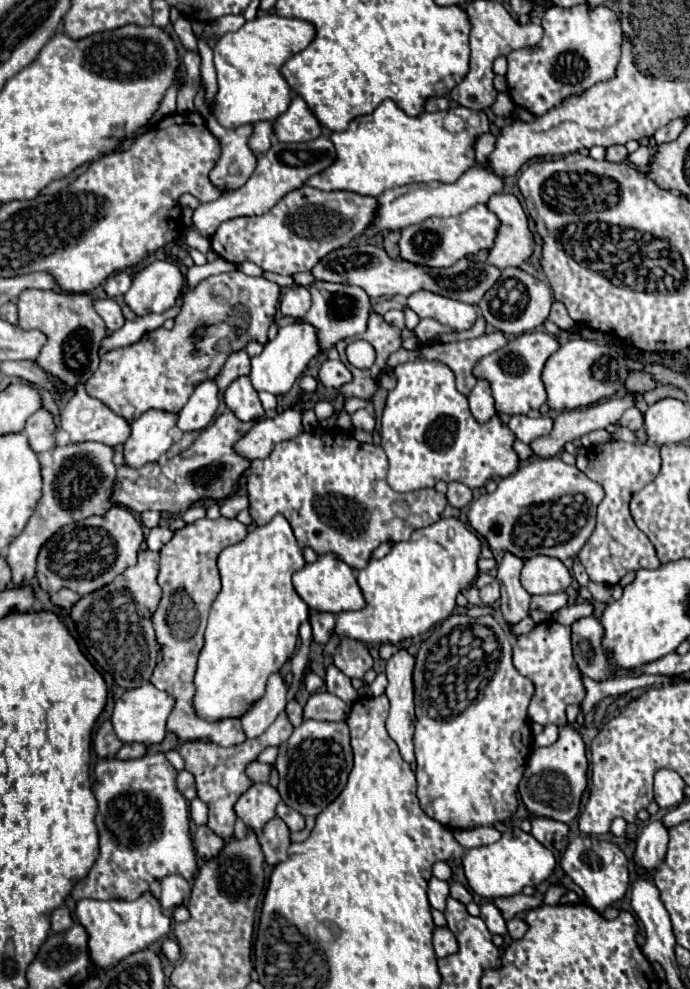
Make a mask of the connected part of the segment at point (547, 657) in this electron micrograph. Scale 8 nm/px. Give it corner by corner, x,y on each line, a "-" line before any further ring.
554,620
536,624
536,628
530,634
520,636
518,642
514,644
514,666
520,674
524,674
534,682
534,696
528,706
528,718
542,726
548,726
548,724
564,726
566,706
582,704
586,696
582,678
580,678
582,674
572,656
568,626
562,626

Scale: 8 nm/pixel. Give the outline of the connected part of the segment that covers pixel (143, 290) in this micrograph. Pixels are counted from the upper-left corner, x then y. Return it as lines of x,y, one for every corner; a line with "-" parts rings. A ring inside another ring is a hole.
156,260
134,276
124,302
136,316
150,312
164,312
174,306
178,294
184,290
184,276
178,266
168,260

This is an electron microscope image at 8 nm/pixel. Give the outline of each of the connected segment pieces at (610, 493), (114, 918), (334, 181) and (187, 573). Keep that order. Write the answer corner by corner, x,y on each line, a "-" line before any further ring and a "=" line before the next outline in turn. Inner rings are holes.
610,440
606,444
588,450
588,468
584,474
604,488
596,530
592,532
590,540
578,554
592,582
614,586
630,570
660,566
652,542
644,532
638,530
628,508
632,494
650,484
656,478
658,470
660,470
660,448
654,444
632,444
632,442
=
144,892
136,900
106,900
106,902
92,898
78,900
76,920
88,930
92,962
96,962
98,968
116,966
122,958
152,946
156,940
164,938
170,930
170,918
162,914
160,902
156,896
152,896
152,892
=
384,100
372,114
356,116
344,132
328,134
336,148
336,160
326,170
310,176
306,184
318,190
350,190
362,196
376,196
388,188
398,188
398,186
406,186
414,182
456,182
456,178
460,178
464,170
474,166
474,142
480,134
485,132
488,132
488,120
480,111
457,105
446,111
424,112
412,118
412,116
406,116
392,100
-
448,112
460,117
466,123
464,130
454,133
444,130
442,120
=
202,518
192,524
186,524
184,528
176,530
172,540
160,550
160,574
158,584
162,588
162,600
154,612
154,630
156,640
160,644
162,662
158,662
152,684
170,696
174,696
176,706
168,716
166,728
174,732
180,740
210,740
220,746
236,746
246,740
244,730
240,726
240,720
228,718
224,722
204,722
196,718
196,712
192,710
192,698
194,698
194,672
196,672
196,660
204,644
204,628
208,610
214,602
214,598
220,592
220,574
216,566
218,554
224,550
224,546
238,544
248,534
248,528
230,518
-
178,592
186,592
176,598

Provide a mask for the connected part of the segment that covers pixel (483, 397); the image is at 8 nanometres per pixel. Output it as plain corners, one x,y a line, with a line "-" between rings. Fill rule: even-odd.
480,378
478,384
474,386
474,390
468,394
468,402
470,402
470,410
478,422
486,422
488,418
492,418
496,414
494,398
490,392
490,382
484,378

